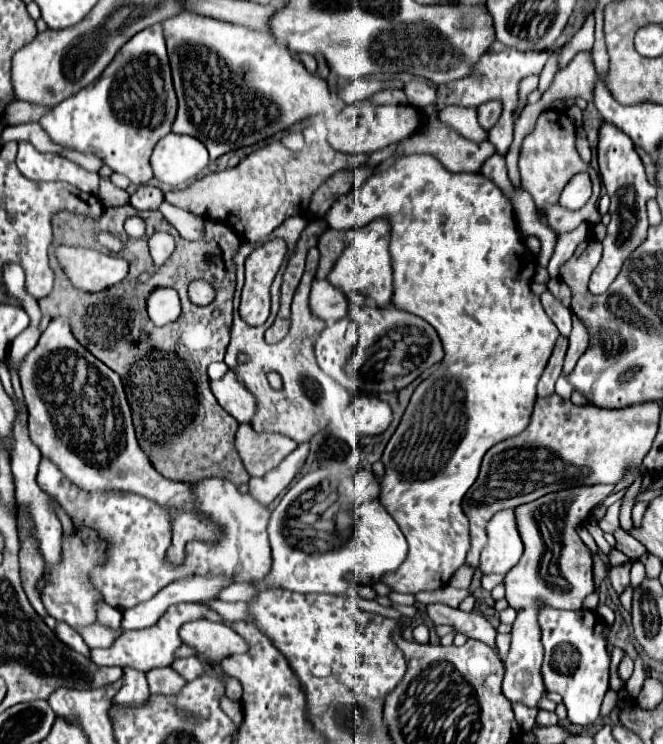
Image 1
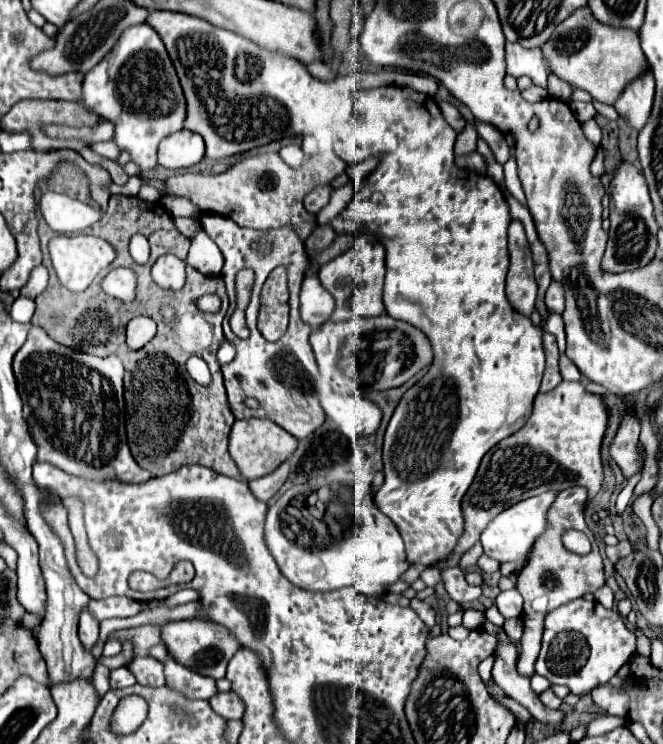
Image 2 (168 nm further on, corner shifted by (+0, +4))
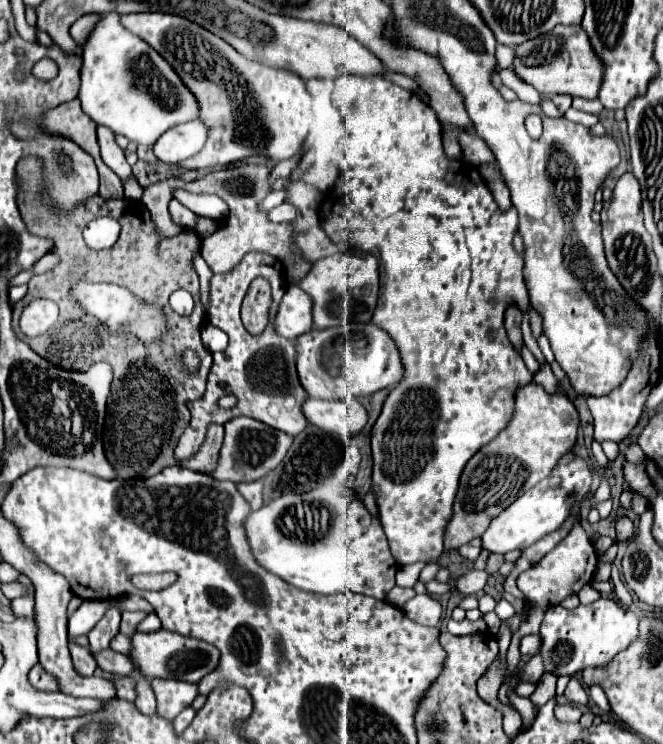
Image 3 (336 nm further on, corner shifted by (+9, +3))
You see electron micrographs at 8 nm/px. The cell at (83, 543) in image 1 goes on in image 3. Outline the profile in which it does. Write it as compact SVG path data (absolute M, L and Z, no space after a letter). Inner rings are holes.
M70 642L70 656L72 656L72 664L76 668L76 672L80 672L80 676L92 676L96 670L96 662L90 654L88 648L76 646L74 642Z

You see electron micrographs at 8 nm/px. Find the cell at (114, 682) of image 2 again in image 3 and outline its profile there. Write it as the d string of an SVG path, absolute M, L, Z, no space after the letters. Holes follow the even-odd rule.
M121 677L114 681L116 688L118 688L118 696L128 700L128 702L134 702L136 700L136 683L129 677Z

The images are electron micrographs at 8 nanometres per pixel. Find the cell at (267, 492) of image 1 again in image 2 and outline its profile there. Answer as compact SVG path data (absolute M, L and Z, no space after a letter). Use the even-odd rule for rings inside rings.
M285 461L285 463L283 463L281 467L277 467L273 473L249 481L249 489L251 489L251 493L253 493L257 499L261 499L261 501L267 503L267 501L281 489L281 485L287 481L287 475L289 475L289 461Z

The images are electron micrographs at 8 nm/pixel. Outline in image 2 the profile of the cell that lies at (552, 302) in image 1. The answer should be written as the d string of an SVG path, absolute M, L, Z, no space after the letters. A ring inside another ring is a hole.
M547 311L547 317L545 317L545 331L549 331L551 335L557 337L557 343L559 343L559 351L563 353L565 351L565 327L563 327L563 317L561 313L555 313L555 311Z

